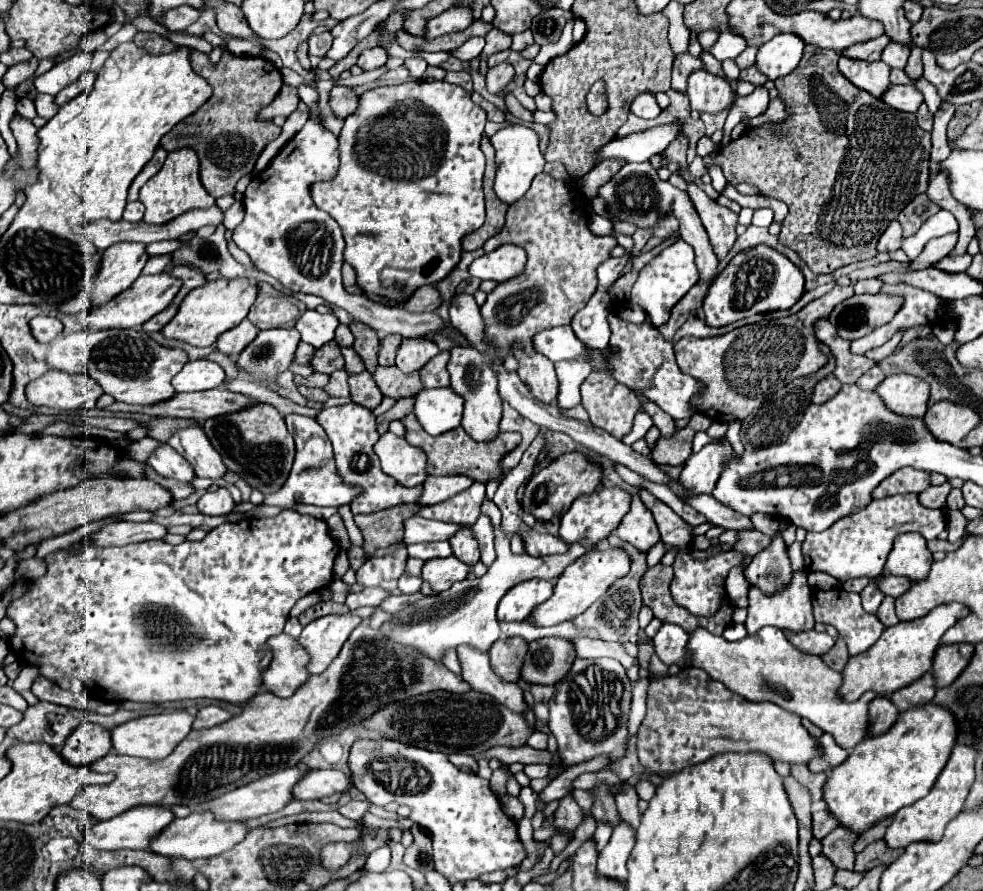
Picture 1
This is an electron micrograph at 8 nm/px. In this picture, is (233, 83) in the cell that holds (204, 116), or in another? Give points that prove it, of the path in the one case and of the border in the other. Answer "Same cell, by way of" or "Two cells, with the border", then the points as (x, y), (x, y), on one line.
Same cell, by way of (223, 106)

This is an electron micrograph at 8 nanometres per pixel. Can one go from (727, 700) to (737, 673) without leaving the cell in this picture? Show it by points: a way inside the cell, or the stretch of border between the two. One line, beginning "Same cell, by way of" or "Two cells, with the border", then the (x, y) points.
Two cells, with the border (691, 665), (701, 668), (710, 675), (710, 678), (720, 681), (732, 692), (737, 692), (746, 700), (768, 701), (780, 705), (780, 708), (783, 709)

